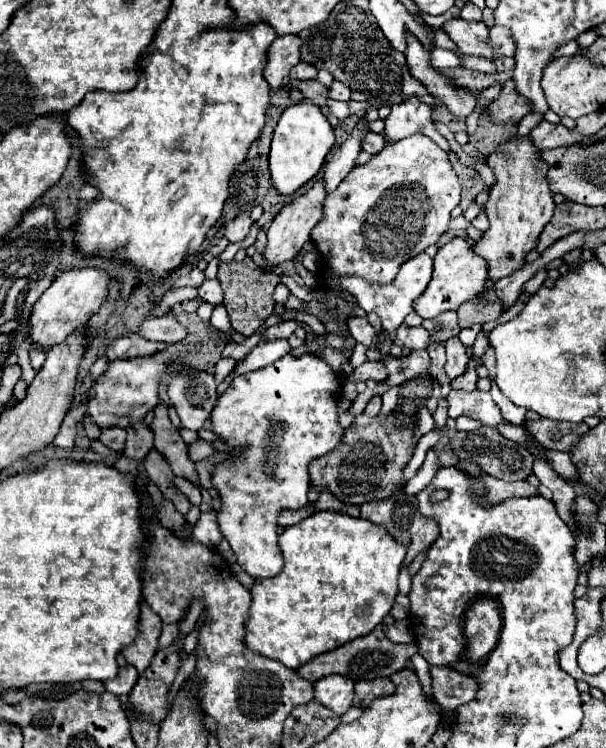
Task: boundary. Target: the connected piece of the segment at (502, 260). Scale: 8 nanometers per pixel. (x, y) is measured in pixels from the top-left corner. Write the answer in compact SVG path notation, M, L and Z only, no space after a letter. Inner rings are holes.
M513 136L501 142L495 152L485 158L485 162L495 174L495 184L491 186L491 196L485 204L491 226L473 250L489 264L489 288L495 280L509 276L523 266L525 254L537 246L541 230L551 220L555 202L547 182L547 164L543 162L541 150L533 144L531 136Z

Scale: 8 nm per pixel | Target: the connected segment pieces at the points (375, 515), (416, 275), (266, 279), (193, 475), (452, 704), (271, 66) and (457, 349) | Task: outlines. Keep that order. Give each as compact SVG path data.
M399 490L395 494L391 494L389 498L383 500L373 500L373 502L365 502L361 506L361 516L363 518L371 518L371 522L381 524L389 530L389 534L393 534L393 538L397 538L399 542L403 542L407 546L407 560L405 564L409 564L421 550L429 548L439 534L439 524L431 518L423 518L419 514L419 506L417 506L417 496L409 496L405 490Z
M423 252L423 254L417 254L415 258L411 258L409 262L405 262L405 266L401 266L397 278L389 284L389 286L369 286L365 284L361 278L357 276L349 276L349 278L341 278L341 286L347 286L349 292L355 294L359 306L365 310L365 312L377 312L381 322L383 322L383 328L389 330L389 332L395 332L401 324L403 324L403 318L411 312L415 312L413 308L413 302L425 292L425 288L429 286L429 280L431 280L431 272L433 272L433 260Z
M233 262L219 264L219 272L217 272L217 280L223 288L223 306L227 308L231 326L235 332L243 334L243 336L251 336L259 324L273 314L273 290L279 284L279 276L273 272L265 272L261 270L257 264L253 262L243 262L237 270L233 270Z
M161 400L153 408L153 414L155 414L155 418L151 422L151 430L155 434L155 448L167 458L175 476L181 476L201 488L199 474L195 470L195 462L189 458L189 446L183 442L179 430L171 424L171 420L167 416L167 404Z
M431 666L431 678L433 696L443 710L453 712L457 706L471 702L477 694L477 680L449 666Z
M287 34L287 36L279 36L267 50L267 68L265 68L265 80L269 82L271 88L279 88L283 84L283 80L289 76L289 70L301 60L301 38L297 34Z
M449 338L445 342L445 348L447 348L447 364L445 364L445 372L449 376L449 380L461 376L467 366L469 366L469 354L467 354L467 348L461 344L459 338Z

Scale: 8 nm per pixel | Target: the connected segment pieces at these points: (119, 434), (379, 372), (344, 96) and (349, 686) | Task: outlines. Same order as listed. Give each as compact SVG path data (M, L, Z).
M109 426L105 430L101 430L101 442L111 448L111 450L123 450L125 448L125 438L127 438L127 432L121 430L119 426Z
M365 362L357 368L357 372L361 372L361 376L371 378L371 380L383 380L387 376L387 368L383 362Z
M335 80L335 82L329 86L329 92L331 92L331 98L333 98L333 100L349 100L349 96L351 96L349 86L345 86L345 84L339 82L339 80Z
M341 674L325 676L315 684L315 700L337 712L339 716L353 704L353 680Z

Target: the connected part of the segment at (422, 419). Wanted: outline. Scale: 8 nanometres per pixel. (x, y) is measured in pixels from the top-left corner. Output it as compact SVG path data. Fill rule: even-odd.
M421 408L417 412L417 418L419 418L419 426L415 430L415 438L421 438L423 434L427 434L429 430L433 430L435 426L435 420L433 420L433 414L427 410L427 408Z

